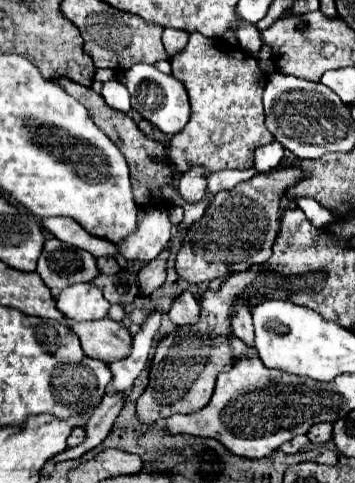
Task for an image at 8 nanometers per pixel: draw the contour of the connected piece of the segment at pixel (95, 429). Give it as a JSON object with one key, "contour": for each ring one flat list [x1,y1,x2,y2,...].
{"contour":[[106,393,102,403,90,415,88,425,84,427,86,429,86,441,78,447,68,447,64,453,52,457,52,461,58,463,58,461,68,461,68,459,78,459,86,451,98,447,104,441,104,437,110,433,122,405,124,405,124,395,122,393]]}

